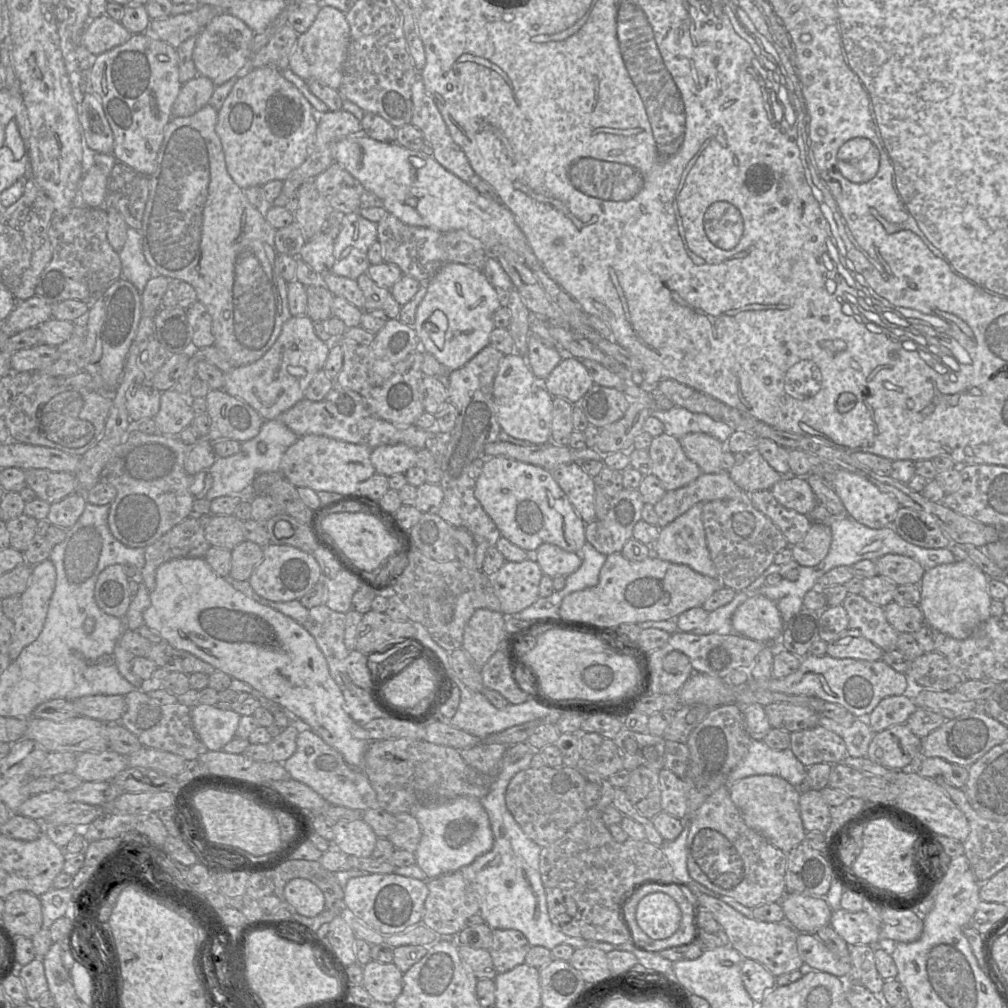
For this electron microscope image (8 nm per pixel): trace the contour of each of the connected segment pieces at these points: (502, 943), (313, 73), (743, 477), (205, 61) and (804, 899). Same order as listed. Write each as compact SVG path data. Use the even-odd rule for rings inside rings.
M492 929L492 943L488 951L497 973L504 973L524 963L531 945L516 929Z
M323 6L310 28L299 34L290 55L289 69L303 80L316 80L338 90L342 76L343 63L350 40L350 27L346 15L332 6Z
M752 449L746 460L729 470L730 478L746 493L770 490L783 476L774 470L757 449Z
M217 12L197 35L192 57L198 75L209 78L216 86L236 76L249 65L253 36L254 32L242 20L227 12Z
M786 893L780 901L785 921L800 933L816 932L830 925L832 910L824 898L802 893Z

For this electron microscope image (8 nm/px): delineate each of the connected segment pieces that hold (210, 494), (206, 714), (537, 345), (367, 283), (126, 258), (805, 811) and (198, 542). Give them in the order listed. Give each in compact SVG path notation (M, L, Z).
M279 419L264 421L255 437L241 443L238 453L228 457L217 457L212 466L209 467L208 471L213 478L213 484L206 493L205 498L209 501L221 496L250 498L253 496L251 494L251 485L256 475L280 471L283 453L298 438L299 436Z
M198 704L191 709L193 729L209 751L219 751L234 737L240 715L214 705Z
M529 334L526 361L537 380L546 379L559 364L563 354L558 347L548 347L536 335Z
M367 272L356 281L364 295L363 311L382 310L389 319L398 318L401 306L393 298L390 289L379 287Z
M128 227L127 240L119 255L122 264L121 277L131 282L142 294L147 282L154 275L154 270L144 256L140 231Z
M803 791L799 798L799 811L806 832L826 832L831 822L830 807L823 800L820 791Z
M187 517L151 545L145 547L145 565L140 571L142 582L152 592L157 568L175 558L203 557L211 545L198 519Z

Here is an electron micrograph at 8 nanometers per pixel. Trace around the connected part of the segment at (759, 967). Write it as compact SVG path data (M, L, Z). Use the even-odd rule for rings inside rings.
M743 958L741 971L745 989L758 1006L776 986L776 977L764 965L749 958Z

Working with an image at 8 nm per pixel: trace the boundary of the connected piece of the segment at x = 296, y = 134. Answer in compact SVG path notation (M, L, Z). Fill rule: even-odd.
M272 66L251 69L239 78L221 109L218 111L216 133L218 134L226 161L226 167L233 181L241 188L262 187L273 180L284 181L309 156L315 140L318 115L298 90Z

